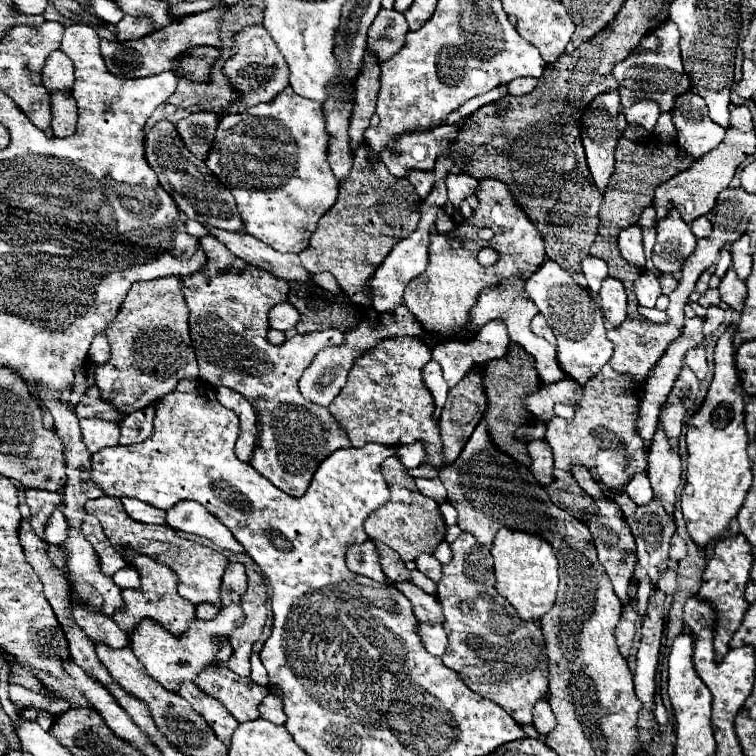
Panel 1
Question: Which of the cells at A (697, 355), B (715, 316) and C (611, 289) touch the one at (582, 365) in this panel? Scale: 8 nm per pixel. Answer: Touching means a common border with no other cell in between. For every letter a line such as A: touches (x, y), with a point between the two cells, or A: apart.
A: apart
B: apart
C: touches (600, 307)

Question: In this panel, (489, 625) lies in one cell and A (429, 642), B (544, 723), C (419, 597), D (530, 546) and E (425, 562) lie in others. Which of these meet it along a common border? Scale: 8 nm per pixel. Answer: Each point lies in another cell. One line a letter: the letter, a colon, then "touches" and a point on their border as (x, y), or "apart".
A: touches (447, 639)
B: touches (532, 709)
C: touches (441, 608)
D: touches (505, 596)
E: touches (441, 573)

